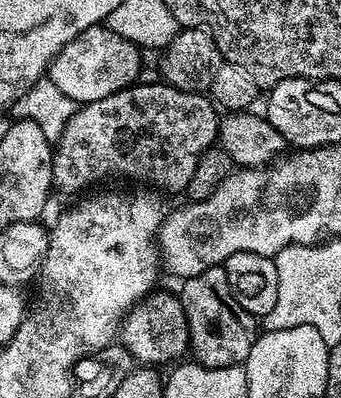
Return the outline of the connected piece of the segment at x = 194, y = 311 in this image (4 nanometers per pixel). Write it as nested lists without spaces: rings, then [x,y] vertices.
[[[224,265],[208,266],[195,277],[184,279],[182,286],[185,287],[179,290],[179,297],[187,316],[192,357],[209,370],[242,365],[257,339],[259,322],[235,300]]]

